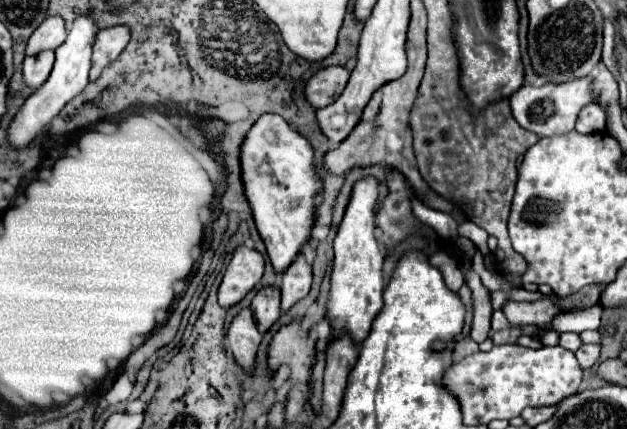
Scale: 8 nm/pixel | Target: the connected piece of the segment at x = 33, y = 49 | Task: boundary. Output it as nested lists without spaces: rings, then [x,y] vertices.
[[[49,16],[41,22],[41,26],[31,34],[25,54],[37,56],[45,50],[55,50],[65,40],[65,22],[59,16]]]

